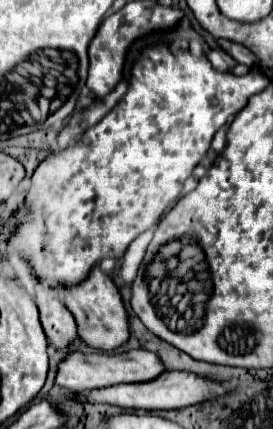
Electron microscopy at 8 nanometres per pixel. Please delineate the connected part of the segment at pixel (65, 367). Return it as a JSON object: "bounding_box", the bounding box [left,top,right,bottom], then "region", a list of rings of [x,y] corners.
{"bounding_box":[56,349,166,391],"region":[[[138,349],[138,351],[128,351],[128,353],[72,353],[68,355],[60,367],[58,367],[58,375],[56,375],[56,385],[66,387],[70,391],[92,391],[92,389],[104,389],[110,385],[118,385],[118,383],[146,383],[156,379],[160,373],[164,373],[166,367],[160,361],[160,357],[156,357],[156,353],[146,351],[146,349]]]}

